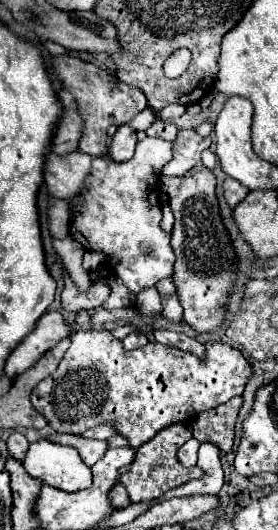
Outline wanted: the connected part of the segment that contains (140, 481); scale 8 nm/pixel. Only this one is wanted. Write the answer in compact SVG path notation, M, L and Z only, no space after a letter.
M177 422L173 426L159 430L149 442L145 442L143 446L137 448L137 454L135 454L135 460L133 460L129 472L125 472L119 480L125 486L131 502L157 498L157 496L165 494L167 490L173 490L173 488L189 482L189 480L197 480L197 478L205 476L205 472L199 466L185 468L177 460L177 450L191 438L191 432L193 432L191 422Z

